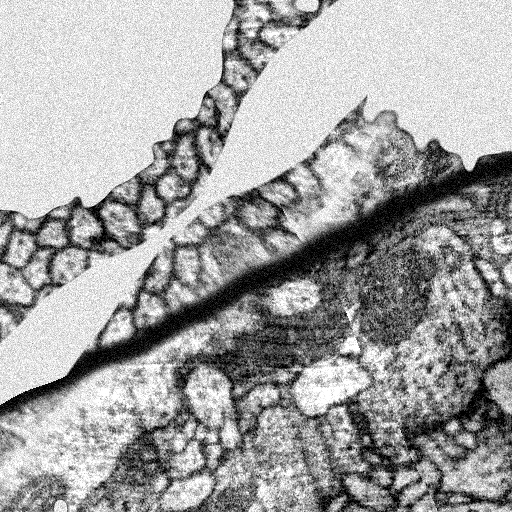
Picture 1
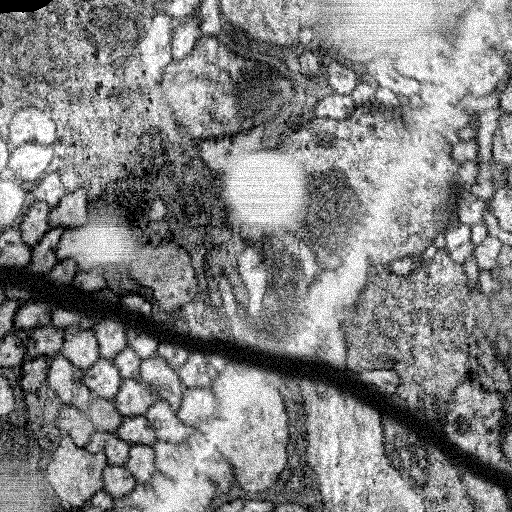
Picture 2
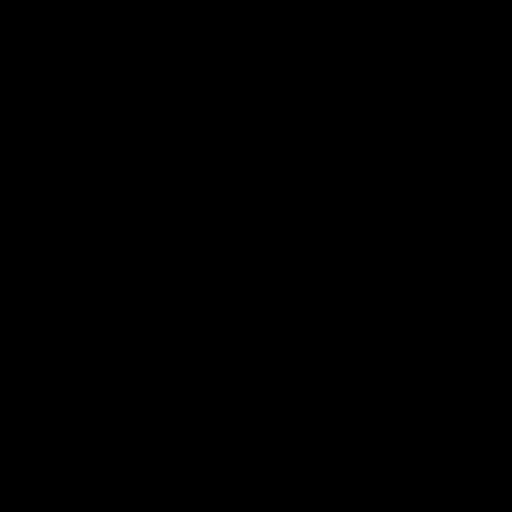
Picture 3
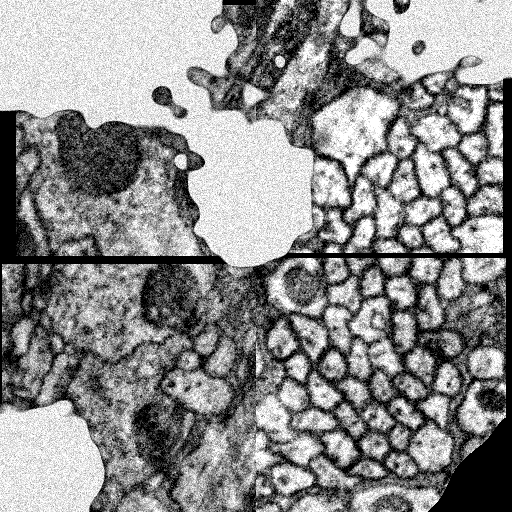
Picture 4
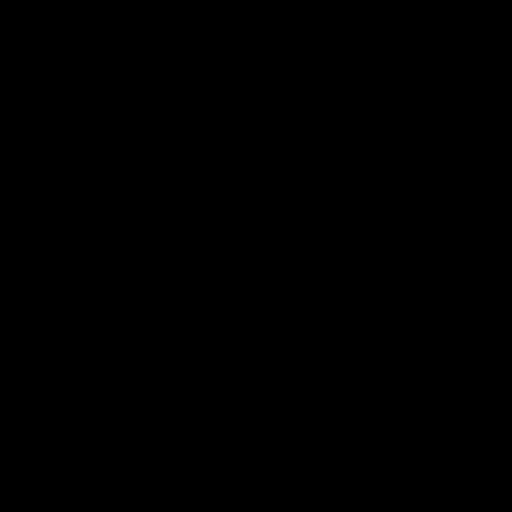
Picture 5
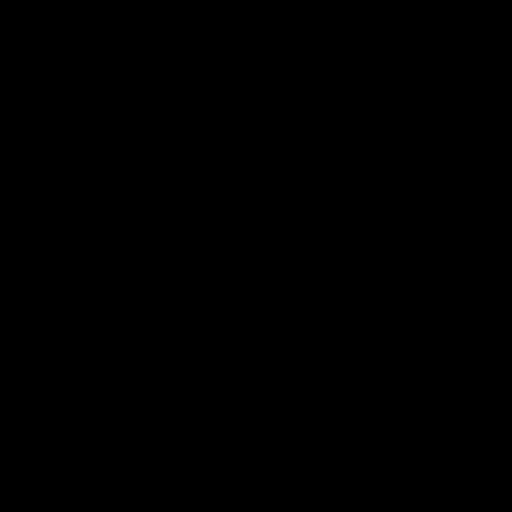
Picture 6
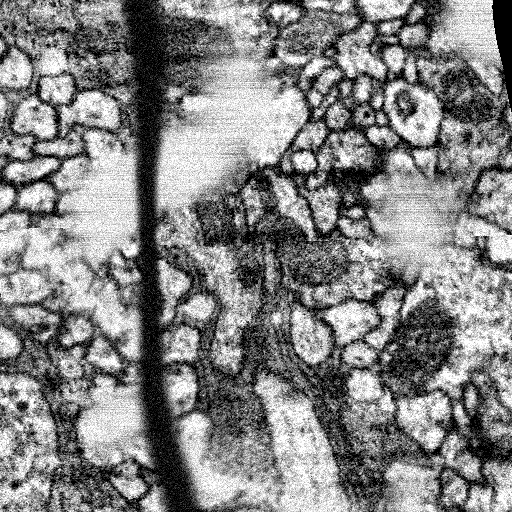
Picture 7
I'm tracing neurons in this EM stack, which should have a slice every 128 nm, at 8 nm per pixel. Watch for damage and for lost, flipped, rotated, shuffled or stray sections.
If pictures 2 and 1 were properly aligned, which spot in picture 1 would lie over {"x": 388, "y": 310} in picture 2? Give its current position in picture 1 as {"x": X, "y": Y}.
{"x": 327, "y": 426}

